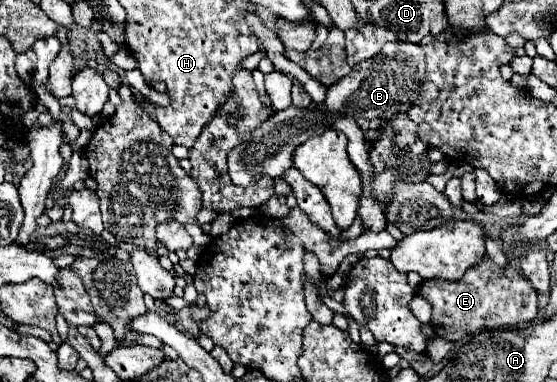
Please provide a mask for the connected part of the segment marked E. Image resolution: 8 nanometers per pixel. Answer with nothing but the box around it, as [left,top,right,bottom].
[417,257,537,341]

